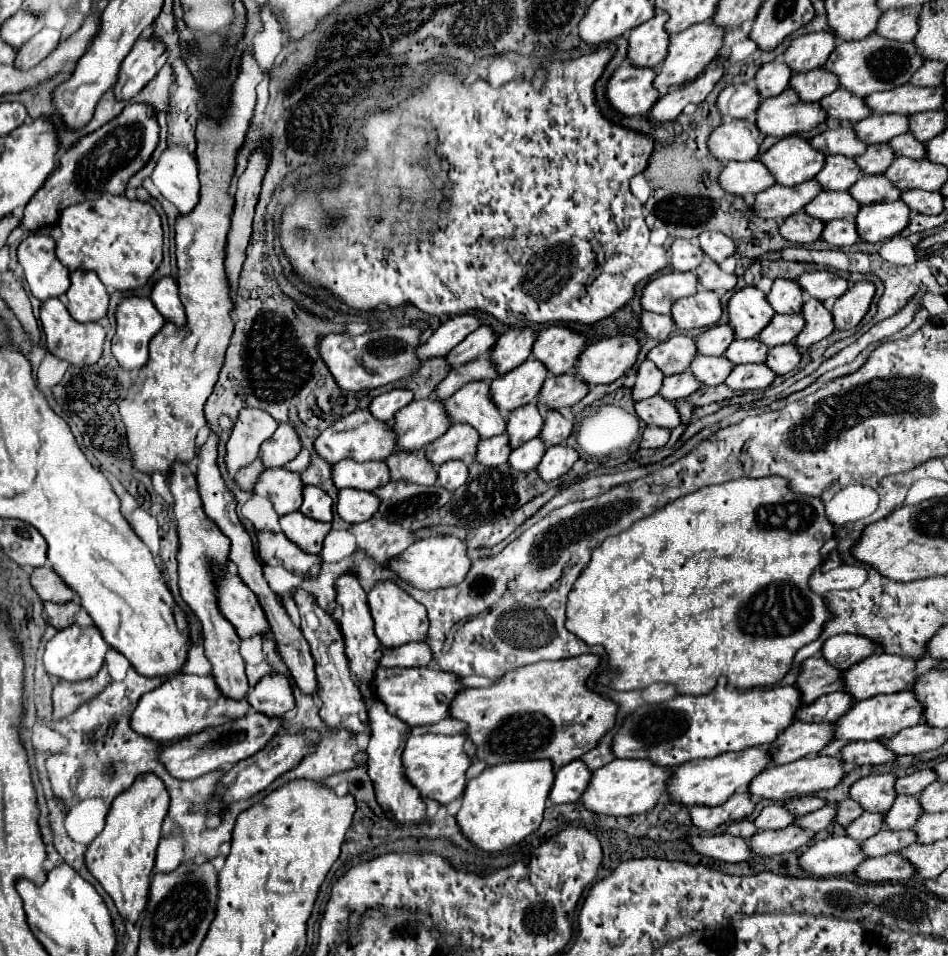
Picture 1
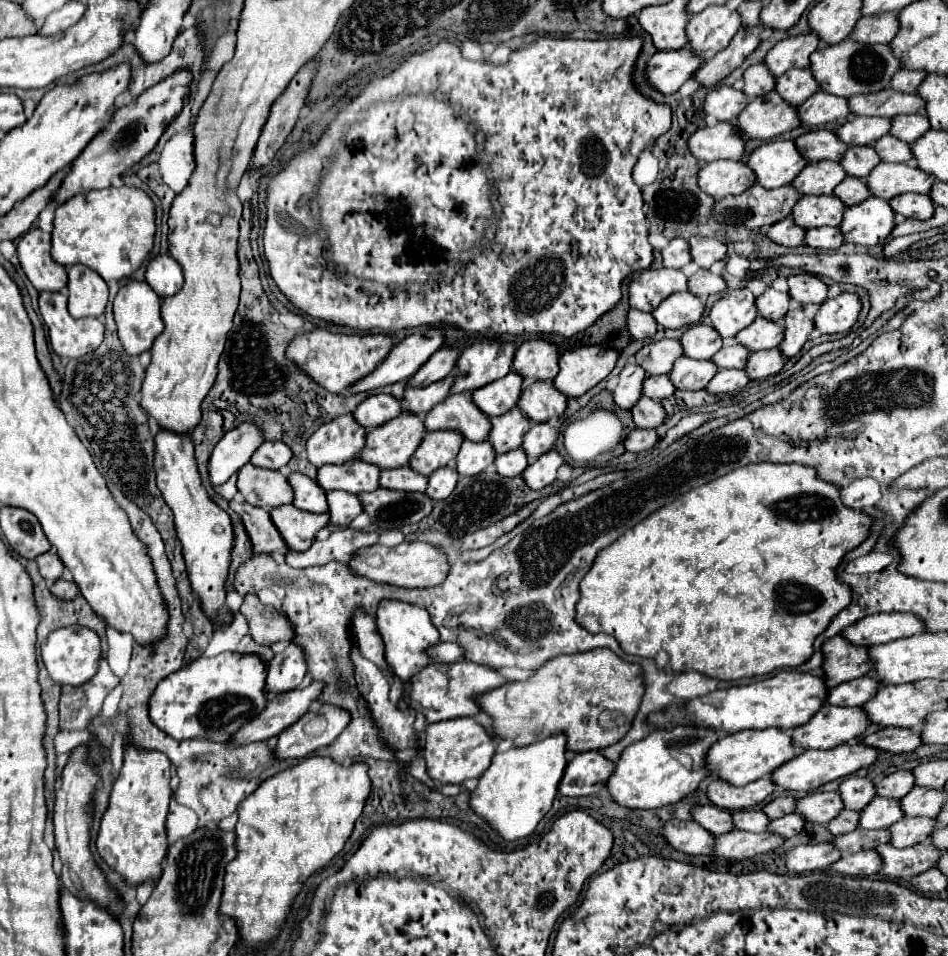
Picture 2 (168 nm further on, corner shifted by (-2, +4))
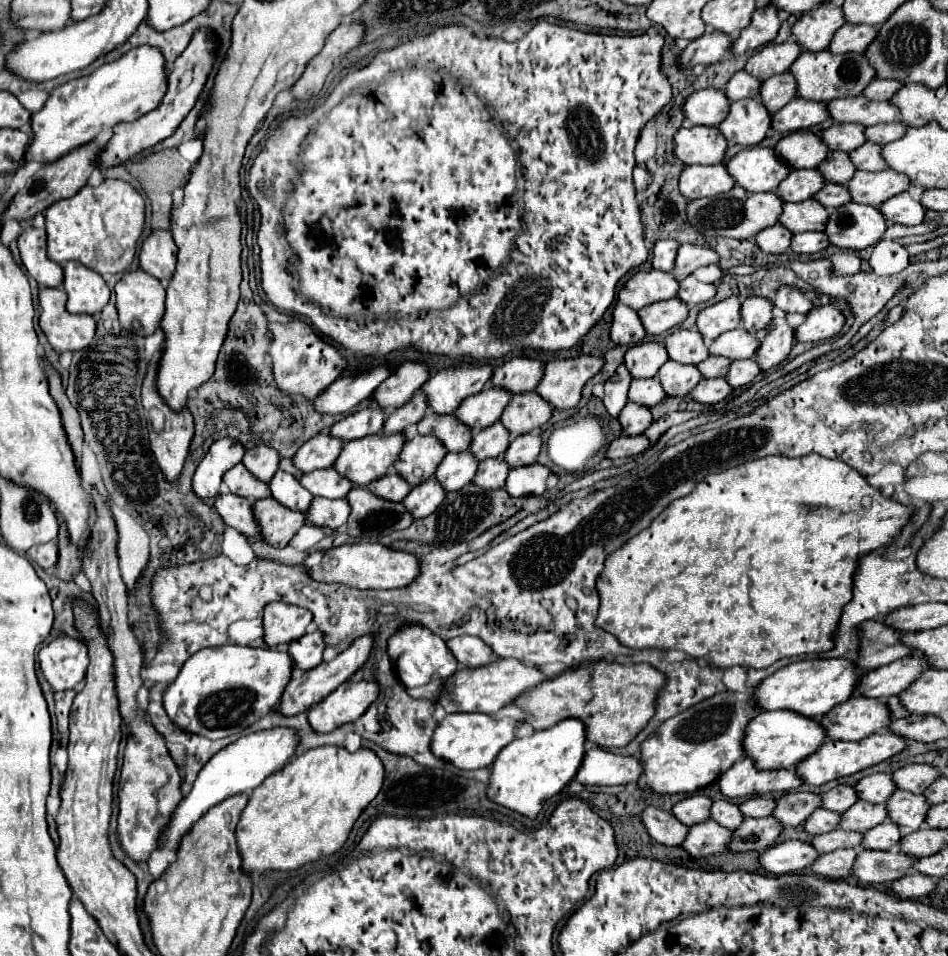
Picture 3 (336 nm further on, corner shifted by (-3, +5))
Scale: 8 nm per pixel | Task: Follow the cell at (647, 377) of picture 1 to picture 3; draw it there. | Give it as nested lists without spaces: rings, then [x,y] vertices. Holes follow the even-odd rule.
[[[618,366],[616,374],[604,384],[604,404],[610,416],[618,416],[622,412],[622,408],[628,402],[628,386],[632,382],[630,372],[626,370],[626,366]]]

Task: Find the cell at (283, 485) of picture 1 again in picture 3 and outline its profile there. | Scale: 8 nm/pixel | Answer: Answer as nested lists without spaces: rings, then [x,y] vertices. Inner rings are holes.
[[[236,464],[234,468],[230,468],[230,472],[226,472],[226,476],[224,476],[224,482],[232,494],[242,496],[242,498],[262,500],[262,498],[272,496],[270,486],[266,482],[258,480],[256,476],[252,476],[244,464]]]

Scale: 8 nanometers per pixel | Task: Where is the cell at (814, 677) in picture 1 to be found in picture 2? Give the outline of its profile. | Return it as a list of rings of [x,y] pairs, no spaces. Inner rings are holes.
[[[843,635],[831,637],[823,645],[823,675],[827,681],[827,687],[869,675],[873,671],[873,665],[869,665],[869,651],[867,647],[859,647],[849,643]]]

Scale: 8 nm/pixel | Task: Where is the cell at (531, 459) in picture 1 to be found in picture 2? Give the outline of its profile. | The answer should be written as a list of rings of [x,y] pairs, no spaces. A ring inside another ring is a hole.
[[[521,447],[495,457],[495,469],[497,475],[501,477],[517,477],[525,467],[527,467],[527,457]]]

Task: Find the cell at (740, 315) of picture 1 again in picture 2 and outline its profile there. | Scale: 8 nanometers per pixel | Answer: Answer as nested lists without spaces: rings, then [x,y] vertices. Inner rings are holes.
[[[749,289],[725,293],[709,311],[709,321],[721,339],[735,337],[741,329],[749,327],[757,317],[755,297]]]

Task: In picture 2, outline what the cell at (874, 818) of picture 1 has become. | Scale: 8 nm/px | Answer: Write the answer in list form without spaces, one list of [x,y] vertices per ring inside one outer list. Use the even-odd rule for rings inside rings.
[[[843,809],[833,821],[827,823],[827,831],[833,835],[843,835],[843,833],[851,833],[853,829],[859,827],[859,815],[857,811],[847,811]]]

